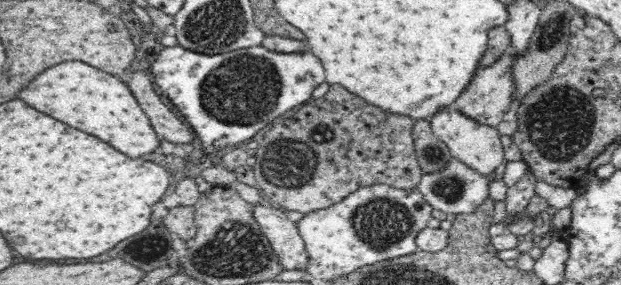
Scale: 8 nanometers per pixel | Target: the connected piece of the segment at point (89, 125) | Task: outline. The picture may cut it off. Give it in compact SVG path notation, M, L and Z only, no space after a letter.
M67 61L55 67L49 67L41 75L37 75L19 95L29 107L43 111L79 131L95 135L109 143L111 147L119 147L121 153L129 157L141 157L145 153L153 153L159 145L159 137L155 135L149 119L141 111L139 103L127 89L127 85L95 67L89 67L81 61Z

